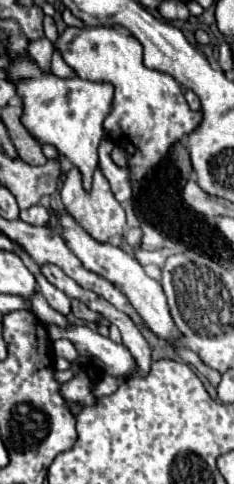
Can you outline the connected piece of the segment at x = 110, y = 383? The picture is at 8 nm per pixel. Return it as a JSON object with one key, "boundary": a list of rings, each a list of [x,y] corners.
{"boundary":[[[101,376],[95,384],[95,396],[101,398],[101,396],[107,396],[107,394],[113,394],[115,388],[119,386],[119,382],[123,382],[121,378],[113,378],[113,376]]]}

